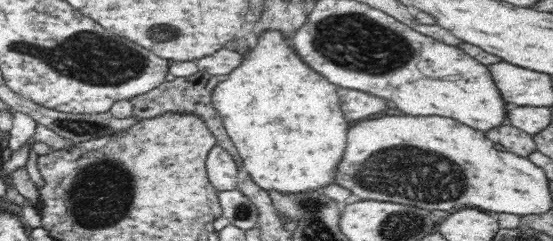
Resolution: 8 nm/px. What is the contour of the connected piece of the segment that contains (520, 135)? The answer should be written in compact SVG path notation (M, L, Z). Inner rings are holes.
M508 123L489 130L485 135L493 143L500 144L502 150L524 158L528 158L532 152L537 150L535 140L531 134Z

